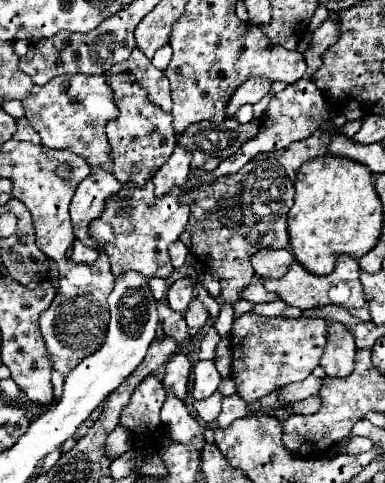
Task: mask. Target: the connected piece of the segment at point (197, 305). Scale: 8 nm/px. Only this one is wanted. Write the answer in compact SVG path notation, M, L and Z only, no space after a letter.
M198 298L192 300L192 304L188 306L188 310L184 314L190 336L195 336L201 330L207 321L208 315L208 310L204 308L204 304Z

